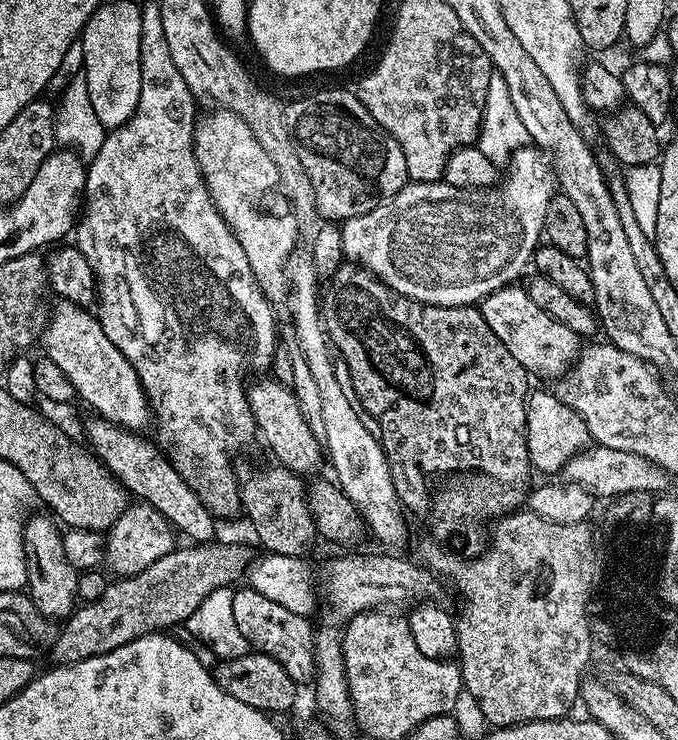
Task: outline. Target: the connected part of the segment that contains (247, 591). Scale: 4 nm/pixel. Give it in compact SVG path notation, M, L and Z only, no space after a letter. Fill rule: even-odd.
M250 586L237 587L233 591L234 621L242 638L246 638L249 649L265 652L278 662L297 682L311 681L316 675L314 662L314 624L307 616L293 614L286 606L278 606L266 594L258 594ZM240 588L240 589L239 589Z

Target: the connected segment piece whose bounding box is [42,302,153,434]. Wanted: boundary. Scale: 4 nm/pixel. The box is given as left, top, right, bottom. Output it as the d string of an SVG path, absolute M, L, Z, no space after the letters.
M60 302L57 305L53 312L51 309L50 319L42 333L43 355L54 361L66 378L74 382L77 397L81 401L84 399L99 419L108 420L130 432L143 433L153 415L142 382L138 382L138 374L134 374L134 366L130 366L122 350L106 338L106 330L102 330L99 319L91 311L77 304Z

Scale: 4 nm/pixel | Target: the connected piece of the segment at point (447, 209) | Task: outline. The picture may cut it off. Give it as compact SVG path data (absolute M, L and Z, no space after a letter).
M527 144L519 148L508 161L506 170L509 170L509 173L505 178L503 175L499 183L483 189L456 187L443 180L432 181L430 183L417 181L405 184L404 189L398 194L394 194L392 200L387 200L384 204L374 206L374 210L370 210L361 216L350 218L340 224L345 257L349 261L358 262L360 267L373 272L386 286L390 286L395 292L411 300L417 300L426 305L446 306L447 308L463 308L479 305L494 290L513 285L517 281L515 279L525 270L527 264L529 267L544 234L546 208L548 208L548 204L558 188L556 173L551 164L551 159L547 153L542 152L535 145Z

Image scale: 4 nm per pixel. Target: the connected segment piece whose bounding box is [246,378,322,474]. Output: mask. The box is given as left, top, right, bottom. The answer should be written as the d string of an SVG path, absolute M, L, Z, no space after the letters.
M269 378L260 380L257 384L249 383L246 391L259 439L262 438L268 443L269 450L276 455L275 463L297 474L314 471L320 464L320 456L322 460L322 442L314 438L313 431L306 426L291 388L280 385L275 378Z

